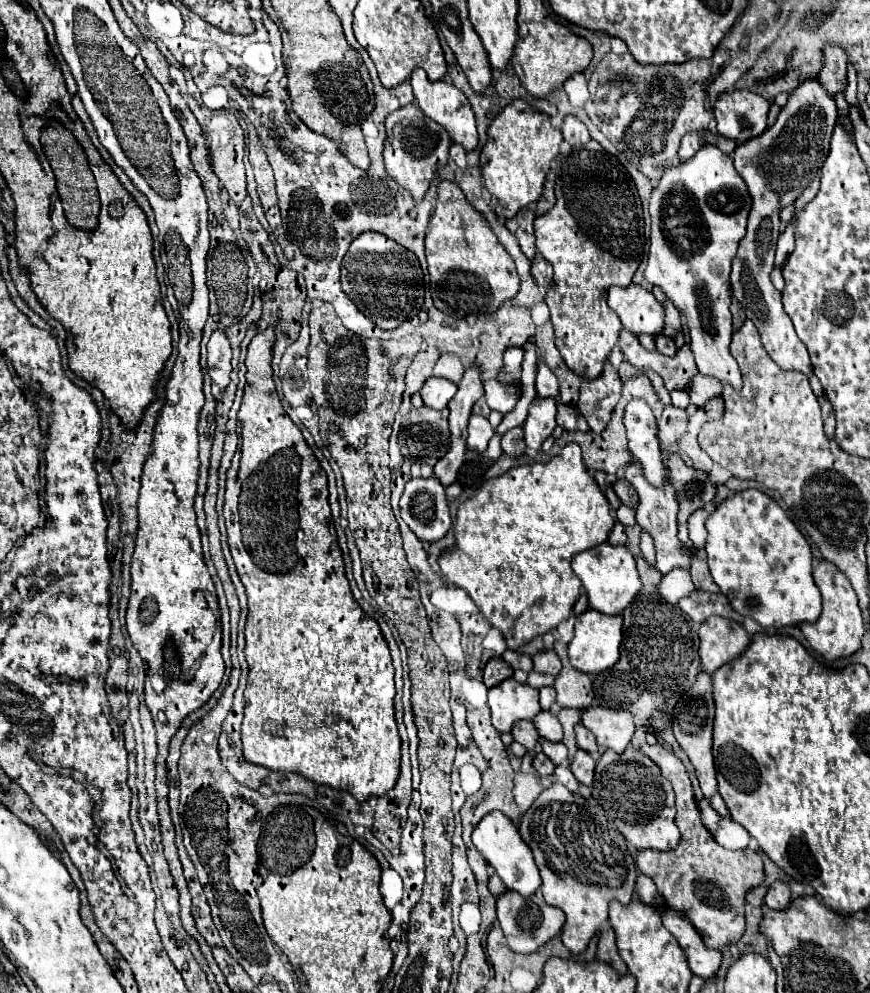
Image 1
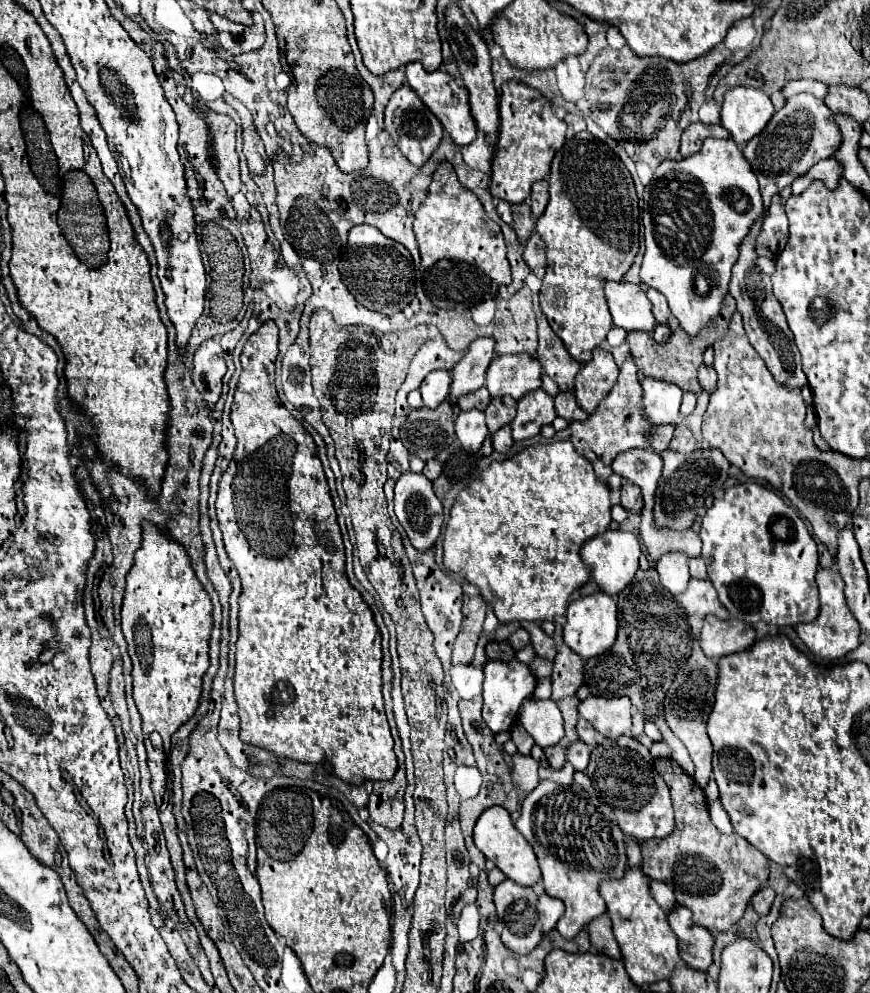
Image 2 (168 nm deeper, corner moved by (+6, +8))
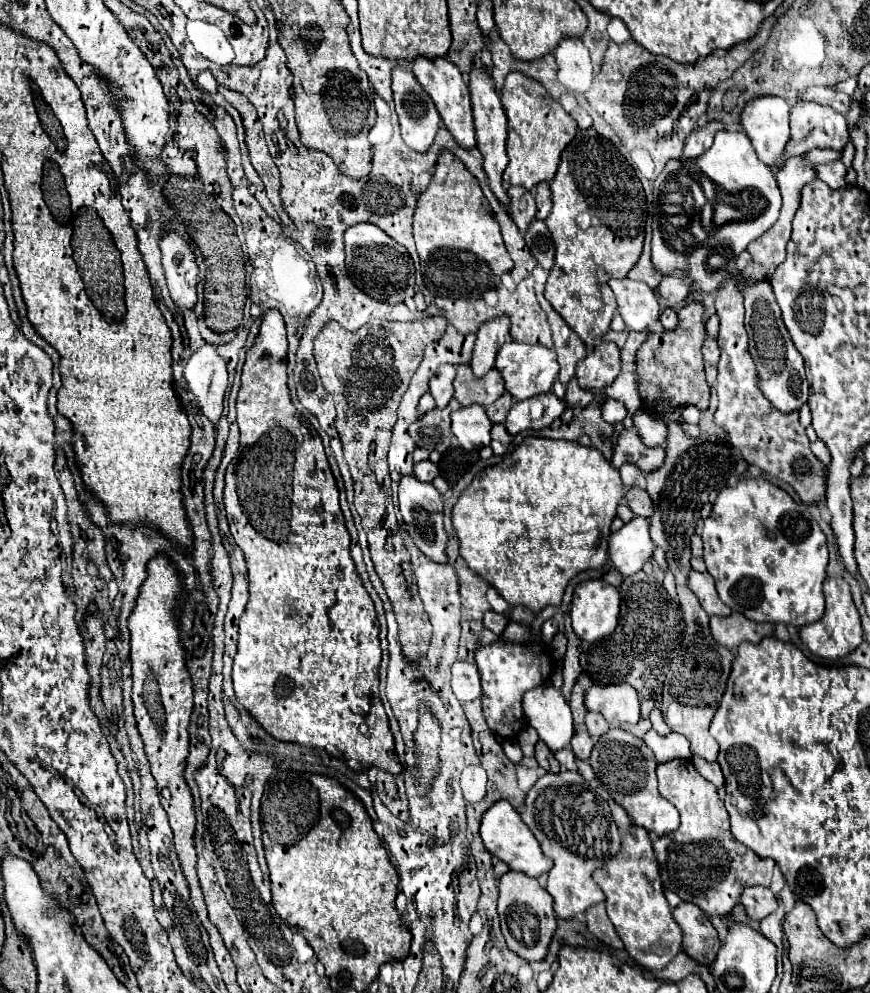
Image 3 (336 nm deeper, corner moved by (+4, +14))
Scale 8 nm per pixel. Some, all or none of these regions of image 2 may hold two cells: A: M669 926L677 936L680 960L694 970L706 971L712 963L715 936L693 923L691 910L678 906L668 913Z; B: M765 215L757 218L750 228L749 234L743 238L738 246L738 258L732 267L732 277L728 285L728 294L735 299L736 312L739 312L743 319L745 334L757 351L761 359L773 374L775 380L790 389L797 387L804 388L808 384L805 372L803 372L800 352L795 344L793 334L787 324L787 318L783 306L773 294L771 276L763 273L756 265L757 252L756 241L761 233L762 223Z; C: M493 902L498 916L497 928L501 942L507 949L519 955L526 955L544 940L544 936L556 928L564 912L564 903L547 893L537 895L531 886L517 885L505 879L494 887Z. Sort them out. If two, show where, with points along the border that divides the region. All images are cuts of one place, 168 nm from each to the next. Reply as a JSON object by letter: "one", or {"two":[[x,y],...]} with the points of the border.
{"A":"one","B":"one","C":"one"}

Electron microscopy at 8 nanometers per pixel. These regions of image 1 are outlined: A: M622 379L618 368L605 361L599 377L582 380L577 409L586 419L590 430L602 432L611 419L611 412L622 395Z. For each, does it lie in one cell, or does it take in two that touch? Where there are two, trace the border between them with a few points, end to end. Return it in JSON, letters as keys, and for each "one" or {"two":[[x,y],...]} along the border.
{"A":"one"}

